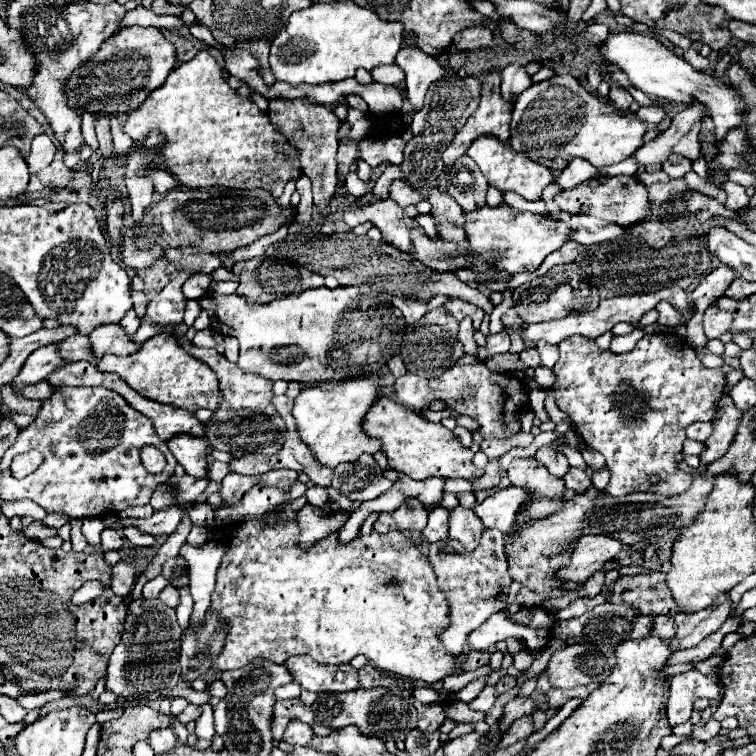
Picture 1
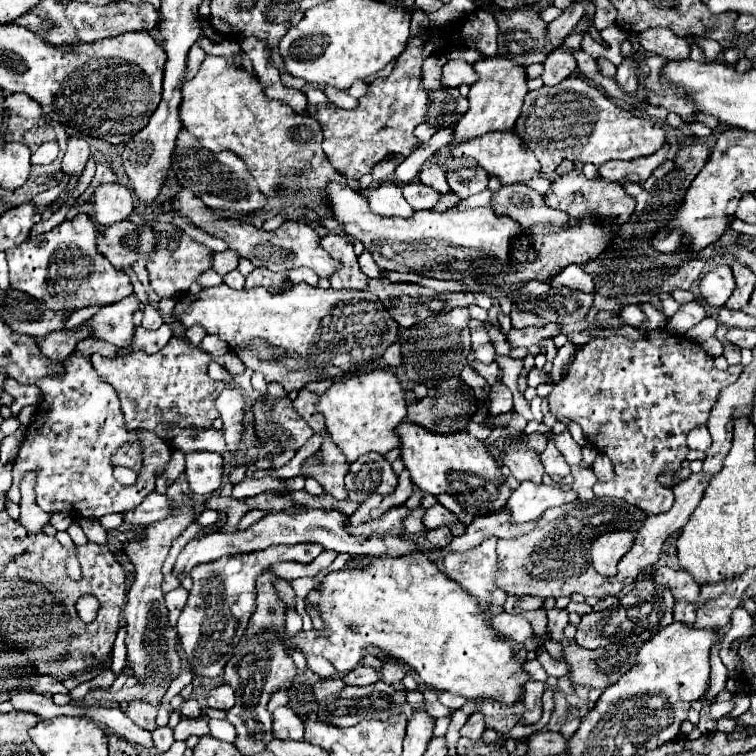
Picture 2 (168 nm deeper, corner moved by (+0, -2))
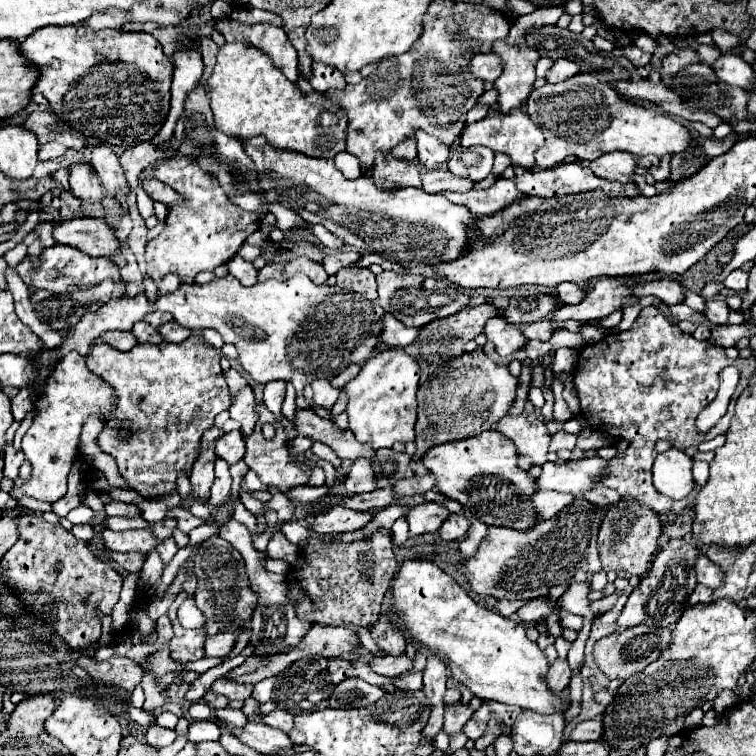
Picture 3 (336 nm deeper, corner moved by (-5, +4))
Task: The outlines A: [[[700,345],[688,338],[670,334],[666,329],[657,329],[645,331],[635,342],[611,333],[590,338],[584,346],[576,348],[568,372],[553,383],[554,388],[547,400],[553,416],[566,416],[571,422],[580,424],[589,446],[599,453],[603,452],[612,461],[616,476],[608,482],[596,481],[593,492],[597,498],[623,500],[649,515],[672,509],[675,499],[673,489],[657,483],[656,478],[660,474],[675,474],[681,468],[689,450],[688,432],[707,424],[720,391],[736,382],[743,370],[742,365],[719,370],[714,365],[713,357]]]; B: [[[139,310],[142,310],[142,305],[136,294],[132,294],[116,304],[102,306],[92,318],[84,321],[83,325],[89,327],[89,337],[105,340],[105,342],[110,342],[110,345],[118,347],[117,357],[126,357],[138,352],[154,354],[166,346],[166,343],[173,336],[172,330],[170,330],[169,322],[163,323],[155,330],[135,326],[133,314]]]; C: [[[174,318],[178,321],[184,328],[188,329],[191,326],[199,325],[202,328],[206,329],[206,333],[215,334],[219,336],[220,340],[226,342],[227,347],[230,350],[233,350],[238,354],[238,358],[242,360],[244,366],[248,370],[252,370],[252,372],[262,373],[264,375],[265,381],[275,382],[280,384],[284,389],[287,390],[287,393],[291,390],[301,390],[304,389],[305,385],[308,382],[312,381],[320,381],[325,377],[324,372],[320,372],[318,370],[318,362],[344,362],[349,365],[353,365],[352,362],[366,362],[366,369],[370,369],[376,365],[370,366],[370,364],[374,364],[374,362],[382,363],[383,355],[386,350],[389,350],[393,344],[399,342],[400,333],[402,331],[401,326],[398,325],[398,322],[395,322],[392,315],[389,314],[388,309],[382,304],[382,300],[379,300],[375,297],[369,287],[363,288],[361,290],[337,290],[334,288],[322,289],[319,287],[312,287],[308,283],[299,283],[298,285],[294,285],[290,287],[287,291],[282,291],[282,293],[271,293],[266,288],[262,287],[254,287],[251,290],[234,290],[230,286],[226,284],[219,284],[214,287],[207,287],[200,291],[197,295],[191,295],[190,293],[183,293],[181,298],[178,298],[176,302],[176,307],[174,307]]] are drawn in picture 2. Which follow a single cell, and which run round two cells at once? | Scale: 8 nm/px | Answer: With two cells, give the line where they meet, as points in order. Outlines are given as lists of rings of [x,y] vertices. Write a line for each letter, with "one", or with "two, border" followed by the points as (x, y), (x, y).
A: one
B: two, border (135, 326), (130, 342), (118, 347)
C: one

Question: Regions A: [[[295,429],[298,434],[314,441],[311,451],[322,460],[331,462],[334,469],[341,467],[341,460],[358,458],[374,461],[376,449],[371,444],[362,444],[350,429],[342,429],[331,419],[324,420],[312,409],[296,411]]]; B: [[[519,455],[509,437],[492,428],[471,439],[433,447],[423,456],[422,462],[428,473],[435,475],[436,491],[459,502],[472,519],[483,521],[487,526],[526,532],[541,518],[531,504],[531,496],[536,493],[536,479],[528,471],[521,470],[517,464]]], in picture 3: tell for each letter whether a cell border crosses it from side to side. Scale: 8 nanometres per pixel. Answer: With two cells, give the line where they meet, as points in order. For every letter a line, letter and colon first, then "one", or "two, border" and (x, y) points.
A: two, border (314, 441), (325, 443), (341, 459)
B: one

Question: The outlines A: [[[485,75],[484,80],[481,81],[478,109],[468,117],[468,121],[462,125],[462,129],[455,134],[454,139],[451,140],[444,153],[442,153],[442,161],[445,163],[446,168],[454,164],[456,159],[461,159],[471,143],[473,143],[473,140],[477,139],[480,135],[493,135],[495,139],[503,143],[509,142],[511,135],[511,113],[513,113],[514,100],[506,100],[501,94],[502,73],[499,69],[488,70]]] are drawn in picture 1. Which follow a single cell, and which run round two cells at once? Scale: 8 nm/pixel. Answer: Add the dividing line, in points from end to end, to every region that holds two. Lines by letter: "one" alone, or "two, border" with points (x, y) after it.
A: one

